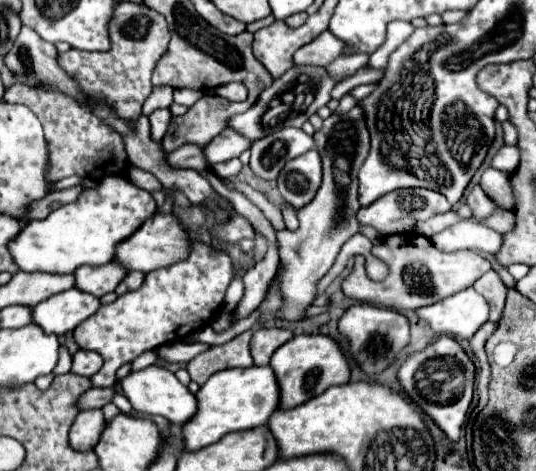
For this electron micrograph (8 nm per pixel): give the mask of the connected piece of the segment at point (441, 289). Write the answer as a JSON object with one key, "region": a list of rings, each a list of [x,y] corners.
{"region":[[[393,234],[385,236],[381,244],[373,246],[371,254],[383,260],[389,268],[389,274],[381,282],[373,282],[365,274],[365,258],[355,256],[355,266],[351,274],[343,280],[341,288],[345,296],[355,298],[359,302],[371,302],[387,308],[411,308],[417,310],[421,306],[435,304],[447,296],[453,296],[465,288],[469,288],[475,280],[479,280],[485,272],[491,270],[487,258],[479,256],[473,250],[457,250],[457,252],[441,252],[433,246],[433,242],[419,234]]]}

